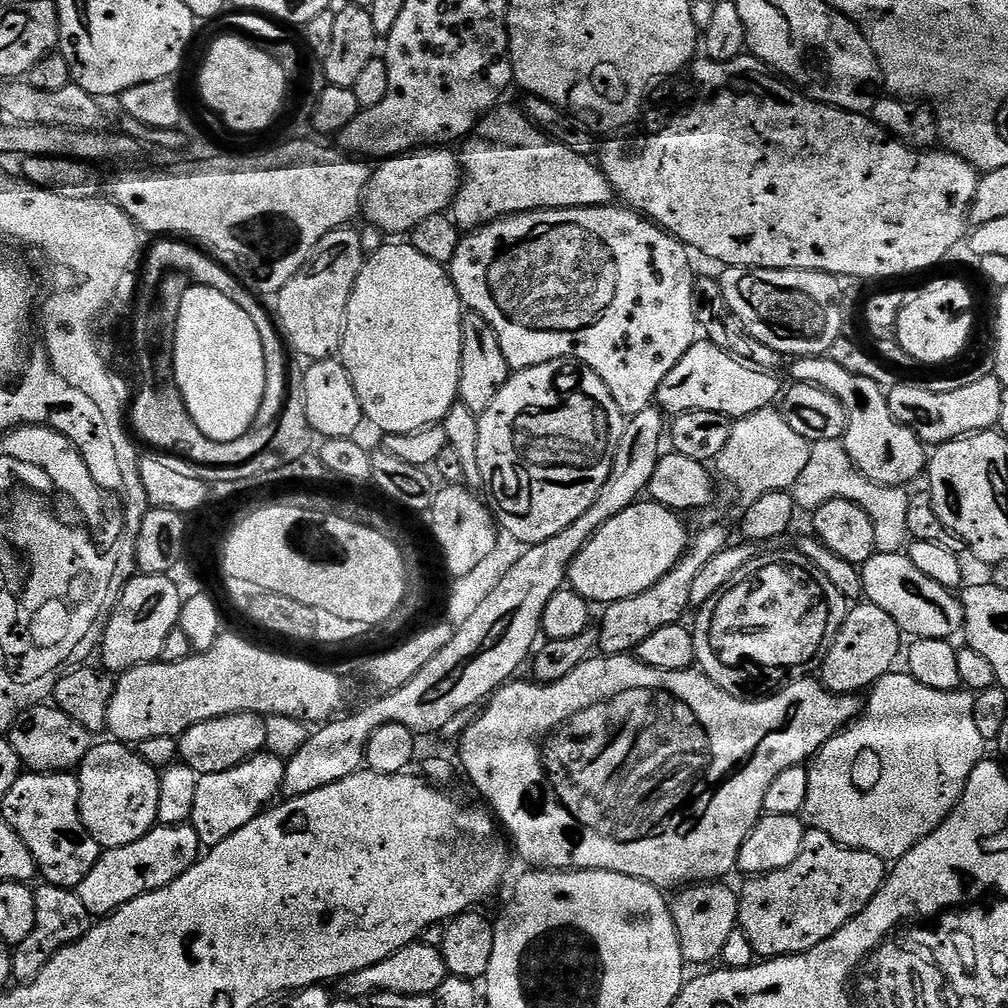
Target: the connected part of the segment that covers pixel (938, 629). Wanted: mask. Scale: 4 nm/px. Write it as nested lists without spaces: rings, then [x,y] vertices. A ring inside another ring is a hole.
[[[903,551],[877,552],[860,568],[867,603],[886,610],[905,637],[918,640],[952,640],[961,635],[964,611],[959,599],[933,578],[928,578]]]

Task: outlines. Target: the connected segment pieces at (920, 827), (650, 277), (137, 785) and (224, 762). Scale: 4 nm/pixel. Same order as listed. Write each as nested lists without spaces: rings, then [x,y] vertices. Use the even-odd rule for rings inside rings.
[[[893,670],[887,672],[878,683],[873,684],[867,696],[860,715],[844,731],[838,733],[834,738],[830,738],[830,742],[823,744],[819,752],[812,757],[808,768],[806,806],[802,816],[808,828],[817,828],[830,834],[830,838],[834,838],[844,848],[857,848],[863,852],[874,854],[885,862],[895,862],[901,860],[915,844],[922,842],[922,838],[929,836],[952,813],[954,806],[960,800],[960,795],[964,793],[964,787],[974,766],[978,766],[981,760],[985,759],[986,742],[982,738],[981,732],[978,731],[977,724],[974,723],[975,695],[967,690],[955,692],[930,690],[930,686],[922,686],[922,682],[918,682],[913,676],[908,675],[907,671]]]
[[[605,206],[603,208],[543,208],[537,212],[519,212],[516,216],[505,216],[502,220],[495,220],[494,223],[486,224],[483,228],[469,231],[467,235],[461,239],[460,245],[458,246],[458,254],[454,254],[450,265],[450,275],[461,300],[464,302],[465,309],[467,309],[468,312],[476,312],[482,318],[486,318],[486,322],[490,322],[490,326],[494,326],[494,334],[498,334],[498,342],[502,346],[502,354],[506,354],[506,362],[508,363],[509,369],[519,370],[522,368],[533,368],[534,366],[545,364],[551,360],[575,360],[585,364],[590,370],[594,370],[594,374],[598,374],[598,378],[602,378],[602,382],[606,382],[606,386],[610,390],[614,402],[618,402],[618,410],[622,410],[624,417],[631,418],[642,414],[642,410],[653,407],[656,392],[662,386],[666,374],[670,374],[670,370],[674,370],[674,366],[678,366],[678,362],[682,362],[686,350],[690,350],[690,346],[696,343],[698,339],[696,307],[694,306],[694,290],[696,289],[697,277],[695,275],[692,276],[691,258],[693,259],[693,257],[682,241],[677,240],[675,236],[671,236],[671,234],[665,232],[660,225],[654,224],[651,220],[641,216],[639,212],[634,212],[627,206],[616,207],[617,206]]]
[[[119,742],[93,743],[80,763],[80,817],[101,849],[130,846],[157,827],[160,772],[151,768],[139,751]]]
[[[239,712],[233,716],[219,716],[213,720],[198,722],[194,726],[190,726],[178,738],[178,743],[180,745],[179,759],[186,766],[190,766],[190,770],[194,770],[197,776],[218,774],[246,762],[251,756],[256,756],[267,749],[266,719],[255,712]]]

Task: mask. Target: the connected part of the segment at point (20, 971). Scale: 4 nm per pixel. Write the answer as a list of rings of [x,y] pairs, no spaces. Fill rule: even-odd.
[[[41,883],[36,893],[36,928],[26,942],[15,945],[12,952],[12,980],[17,985],[30,984],[42,974],[48,961],[53,960],[64,948],[76,944],[93,926],[93,917],[88,915],[82,898],[71,888],[59,888],[53,884]]]

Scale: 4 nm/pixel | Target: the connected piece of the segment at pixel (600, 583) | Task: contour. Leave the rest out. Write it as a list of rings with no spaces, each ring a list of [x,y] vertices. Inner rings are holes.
[[[637,502],[632,504],[622,514],[610,518],[602,530],[598,530],[590,538],[590,542],[576,555],[574,562],[568,566],[567,583],[571,591],[577,592],[583,600],[591,602],[593,605],[607,606],[625,600],[634,598],[650,586],[654,586],[661,580],[666,573],[675,568],[688,550],[690,543],[690,532],[684,529],[684,524],[679,515],[673,512],[671,508],[665,508],[662,504],[655,502]]]

